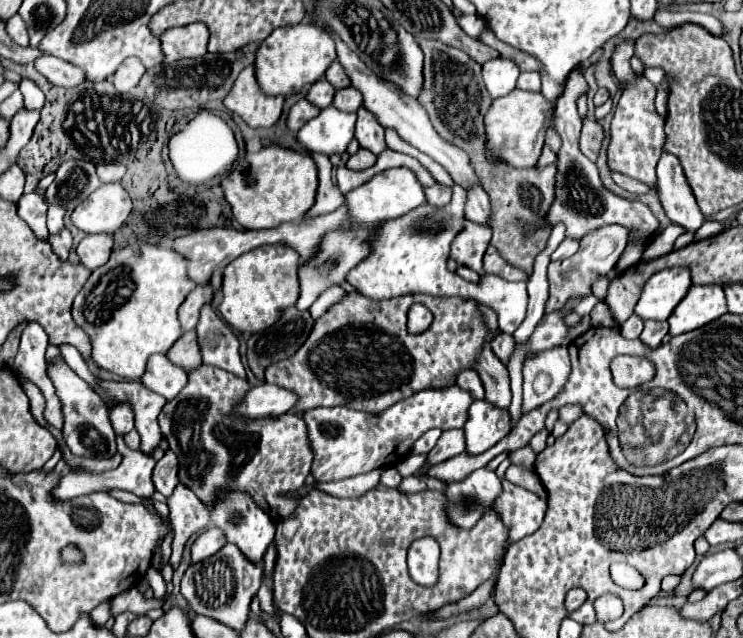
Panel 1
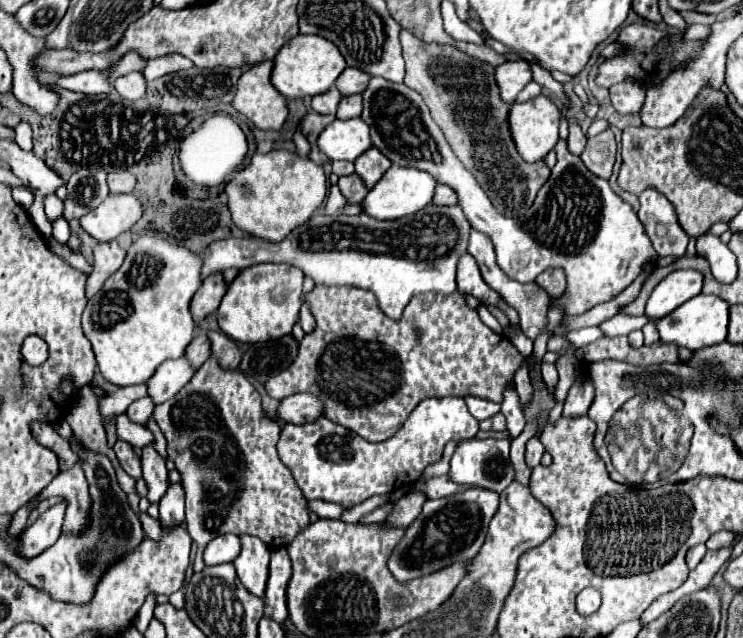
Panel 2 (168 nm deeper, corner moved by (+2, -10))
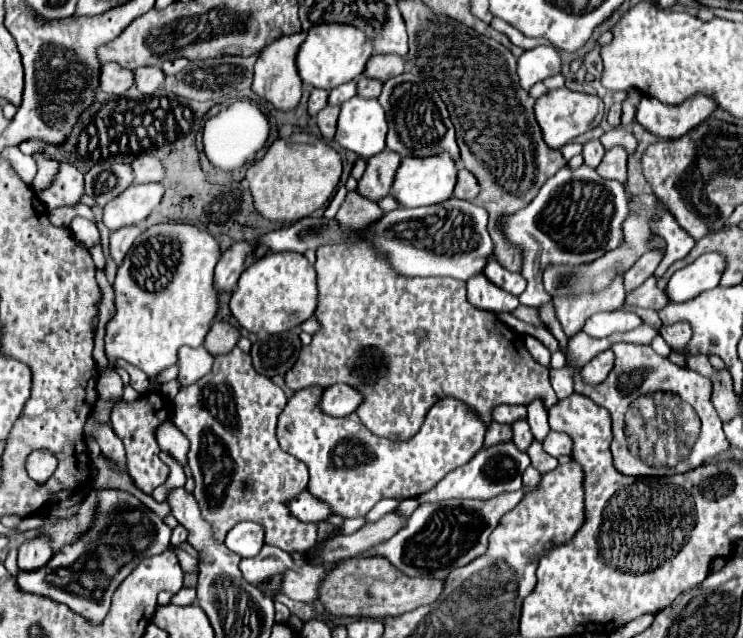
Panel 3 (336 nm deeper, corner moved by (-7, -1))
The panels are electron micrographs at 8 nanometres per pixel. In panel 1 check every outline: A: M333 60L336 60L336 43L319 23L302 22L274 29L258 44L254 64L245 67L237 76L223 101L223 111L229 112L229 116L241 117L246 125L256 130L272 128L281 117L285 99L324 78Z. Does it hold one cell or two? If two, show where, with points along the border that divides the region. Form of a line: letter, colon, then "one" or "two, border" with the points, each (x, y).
A: two, border (254, 64), (254, 77), (258, 87), (267, 95), (280, 94), (286, 97)

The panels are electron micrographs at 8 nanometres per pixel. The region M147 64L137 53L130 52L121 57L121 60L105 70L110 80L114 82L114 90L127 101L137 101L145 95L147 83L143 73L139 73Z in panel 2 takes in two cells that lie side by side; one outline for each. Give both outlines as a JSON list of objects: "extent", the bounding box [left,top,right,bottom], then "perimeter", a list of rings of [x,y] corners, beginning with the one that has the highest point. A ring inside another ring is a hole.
[{"extent":[105,52,147,82],"perimeter":[[[130,52],[121,57],[121,60],[114,64],[114,66],[109,67],[105,70],[107,76],[110,76],[110,80],[115,82],[115,79],[122,77],[127,73],[132,73],[132,71],[141,71],[143,67],[147,64],[147,60],[143,59],[137,53]]]},{"extent":[114,71,147,101],"perimeter":[[[132,71],[132,73],[127,73],[115,79],[114,90],[117,90],[117,94],[121,95],[122,99],[137,101],[137,99],[141,99],[145,95],[147,83],[145,83],[143,73]]]}]

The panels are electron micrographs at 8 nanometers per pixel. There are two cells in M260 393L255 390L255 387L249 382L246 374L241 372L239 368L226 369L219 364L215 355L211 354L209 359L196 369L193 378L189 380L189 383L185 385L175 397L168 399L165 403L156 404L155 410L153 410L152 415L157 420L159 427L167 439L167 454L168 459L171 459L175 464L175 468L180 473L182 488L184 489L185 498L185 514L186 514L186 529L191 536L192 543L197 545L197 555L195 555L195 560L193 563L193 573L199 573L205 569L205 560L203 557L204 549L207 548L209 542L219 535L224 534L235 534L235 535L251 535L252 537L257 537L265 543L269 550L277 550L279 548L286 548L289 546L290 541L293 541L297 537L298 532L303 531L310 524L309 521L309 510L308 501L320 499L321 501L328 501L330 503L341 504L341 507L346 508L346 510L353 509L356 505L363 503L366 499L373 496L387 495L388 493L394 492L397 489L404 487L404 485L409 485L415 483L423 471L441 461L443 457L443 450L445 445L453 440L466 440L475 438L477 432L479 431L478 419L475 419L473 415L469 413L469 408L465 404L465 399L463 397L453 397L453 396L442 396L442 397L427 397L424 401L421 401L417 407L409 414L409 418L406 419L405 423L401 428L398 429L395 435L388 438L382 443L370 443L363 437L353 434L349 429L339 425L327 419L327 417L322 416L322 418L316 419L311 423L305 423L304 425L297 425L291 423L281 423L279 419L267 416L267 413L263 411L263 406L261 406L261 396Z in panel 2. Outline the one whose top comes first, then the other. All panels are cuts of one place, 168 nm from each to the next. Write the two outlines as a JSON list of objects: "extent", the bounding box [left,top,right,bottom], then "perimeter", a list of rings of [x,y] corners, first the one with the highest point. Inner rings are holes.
[{"extent":[152,354,310,573],"perimeter":[[[211,354],[209,359],[196,369],[193,378],[189,380],[189,383],[185,385],[175,397],[168,399],[165,403],[156,404],[155,410],[152,415],[157,420],[159,427],[167,439],[167,454],[168,459],[171,459],[175,464],[175,468],[180,473],[182,488],[184,489],[185,498],[185,514],[186,514],[186,529],[191,536],[192,543],[197,545],[197,555],[193,563],[193,573],[199,573],[205,569],[205,560],[203,557],[204,549],[207,548],[209,542],[219,535],[224,534],[235,534],[235,535],[251,535],[257,537],[265,543],[269,550],[277,550],[279,548],[286,548],[289,546],[290,541],[293,541],[297,537],[298,532],[303,531],[310,524],[309,521],[309,510],[308,510],[308,499],[305,499],[303,492],[299,489],[299,486],[295,482],[295,478],[291,474],[290,469],[286,465],[283,465],[281,459],[279,459],[276,444],[281,433],[281,422],[279,419],[267,416],[267,413],[263,411],[261,406],[260,393],[255,390],[255,387],[249,382],[246,374],[241,372],[239,368],[226,369],[219,364],[215,355]]]},{"extent":[276,395,480,510],"perimeter":[[[450,395],[439,398],[427,397],[421,401],[397,433],[382,443],[370,443],[324,416],[304,425],[281,423],[281,426],[281,433],[276,444],[279,459],[290,469],[305,499],[308,501],[320,499],[341,504],[341,507],[346,510],[353,509],[370,497],[387,495],[404,485],[415,483],[429,465],[441,461],[447,443],[453,440],[475,438],[480,429],[478,419],[469,413],[465,399]]]}]

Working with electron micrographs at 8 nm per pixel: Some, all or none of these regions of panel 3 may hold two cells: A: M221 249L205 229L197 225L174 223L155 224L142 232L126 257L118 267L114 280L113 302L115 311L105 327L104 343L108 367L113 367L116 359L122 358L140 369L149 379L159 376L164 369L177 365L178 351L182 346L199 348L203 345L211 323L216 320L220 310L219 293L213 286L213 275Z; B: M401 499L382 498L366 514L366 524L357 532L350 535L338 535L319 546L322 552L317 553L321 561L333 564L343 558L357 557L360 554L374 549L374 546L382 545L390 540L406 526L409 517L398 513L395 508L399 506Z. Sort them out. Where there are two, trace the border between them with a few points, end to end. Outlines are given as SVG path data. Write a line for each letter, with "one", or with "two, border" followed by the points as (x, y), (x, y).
A: one
B: two, border (394, 511), (388, 511), (376, 521), (367, 522)

